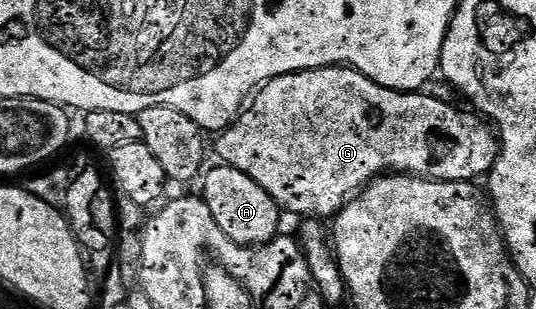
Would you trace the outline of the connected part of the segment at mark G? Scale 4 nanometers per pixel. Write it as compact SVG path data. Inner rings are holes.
M347 66L311 68L263 85L235 122L215 137L216 152L223 163L254 178L285 213L293 212L299 218L332 218L377 176L407 174L422 180L465 182L475 181L475 176L487 177L500 153L500 141L479 115L458 109L456 104L438 102L423 91L395 92L378 86Z

